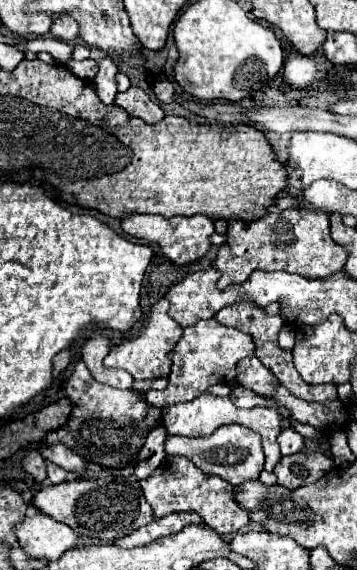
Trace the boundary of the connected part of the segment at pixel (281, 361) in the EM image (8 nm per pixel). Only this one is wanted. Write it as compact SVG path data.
M241 301L241 303L233 303L233 305L223 307L223 309L215 315L215 319L217 319L219 323L227 325L227 327L233 327L233 329L239 329L239 331L243 331L243 333L249 333L249 335L253 337L253 343L257 345L257 359L263 361L263 365L277 377L277 381L279 381L283 387L287 387L295 397L305 399L305 401L319 401L319 403L321 403L321 401L331 401L331 399L337 397L335 385L309 385L309 383L303 383L301 375L299 375L299 373L295 371L295 367L293 367L293 355L291 355L291 351L287 353L287 351L281 349L279 343L277 343L277 335L279 335L281 327L283 327L281 317L265 315L263 309L253 307L251 303Z

